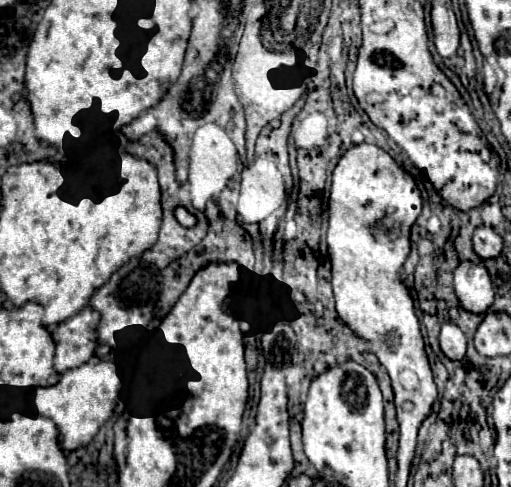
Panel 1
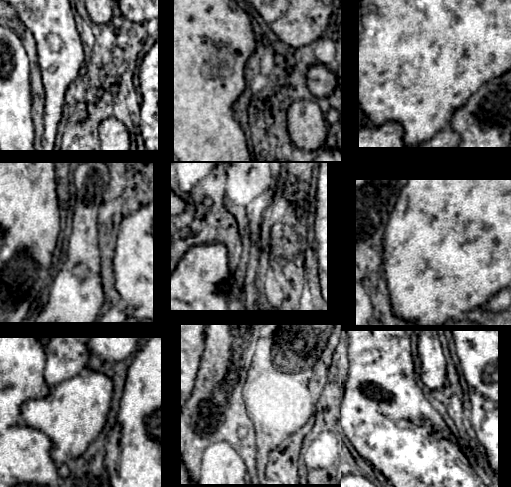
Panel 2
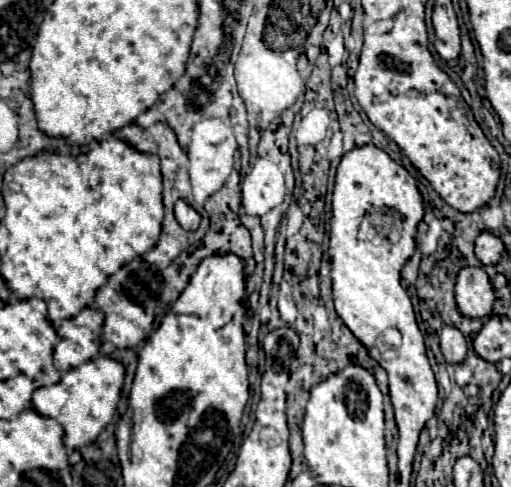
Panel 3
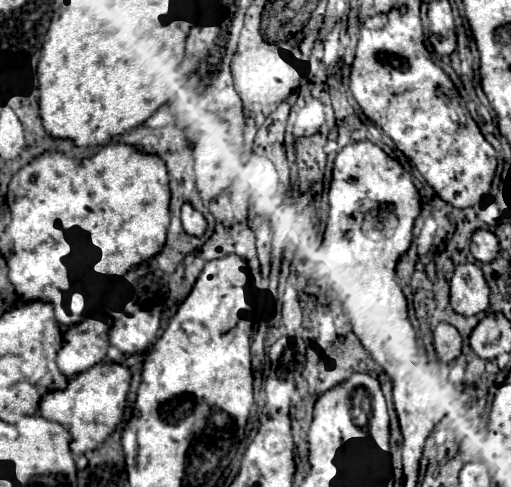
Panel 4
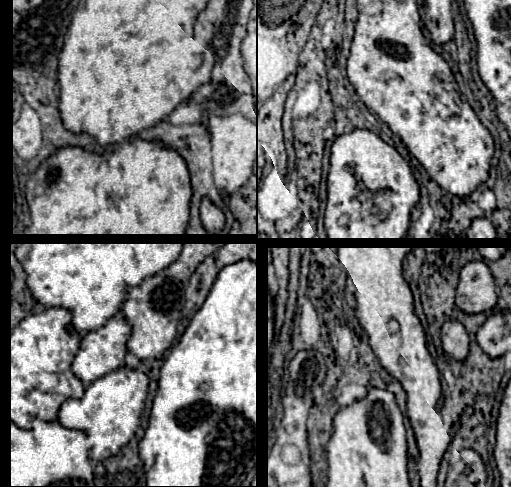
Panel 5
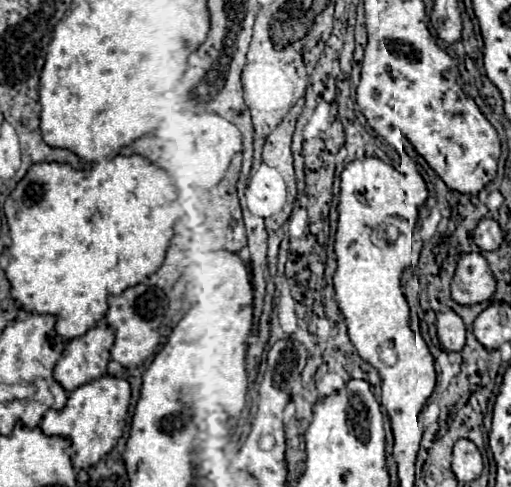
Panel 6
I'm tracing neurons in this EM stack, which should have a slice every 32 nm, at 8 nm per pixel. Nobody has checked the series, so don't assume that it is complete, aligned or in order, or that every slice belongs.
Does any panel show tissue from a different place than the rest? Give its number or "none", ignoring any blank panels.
none

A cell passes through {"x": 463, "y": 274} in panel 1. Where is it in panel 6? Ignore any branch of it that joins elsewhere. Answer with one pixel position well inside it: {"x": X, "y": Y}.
{"x": 473, "y": 282}

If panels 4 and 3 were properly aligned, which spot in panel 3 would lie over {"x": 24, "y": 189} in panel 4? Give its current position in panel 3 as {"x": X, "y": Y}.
{"x": 19, "y": 184}

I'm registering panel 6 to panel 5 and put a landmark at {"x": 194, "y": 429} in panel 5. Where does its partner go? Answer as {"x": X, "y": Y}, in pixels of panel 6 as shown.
{"x": 177, "y": 438}

